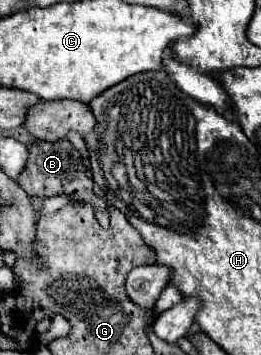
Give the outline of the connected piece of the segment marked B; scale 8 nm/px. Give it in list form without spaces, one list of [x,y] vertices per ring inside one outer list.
[[[58,139],[54,143],[50,141],[34,141],[28,145],[28,161],[24,169],[20,171],[18,185],[30,195],[30,197],[52,197],[52,195],[68,195],[72,203],[88,203],[96,209],[96,219],[102,229],[108,227],[110,213],[106,209],[106,201],[94,193],[94,181],[88,177],[86,167],[82,163],[82,155],[72,147],[68,139]]]

